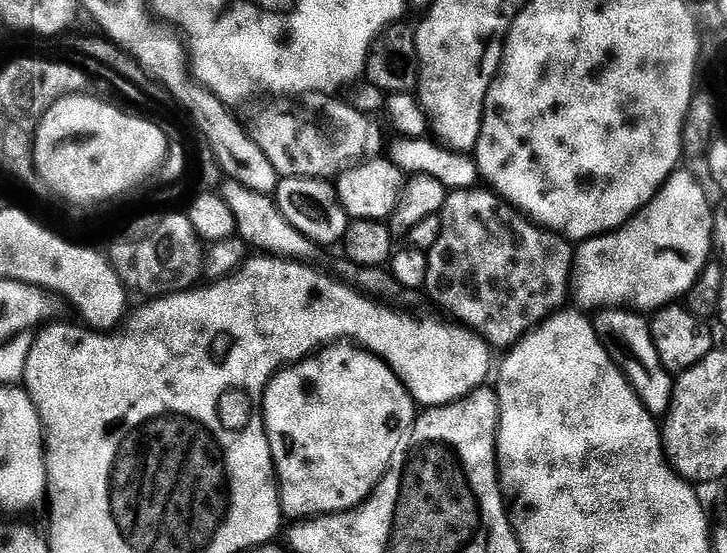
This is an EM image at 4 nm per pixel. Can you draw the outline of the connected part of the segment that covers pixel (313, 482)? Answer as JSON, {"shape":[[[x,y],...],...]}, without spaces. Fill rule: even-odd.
{"shape":[[[340,344],[329,347],[320,353],[323,357],[320,361],[317,361],[313,354],[307,360],[301,360],[299,364],[280,369],[273,376],[272,381],[268,383],[268,389],[264,391],[264,429],[270,442],[274,475],[280,485],[280,507],[285,517],[315,518],[358,509],[376,491],[380,480],[391,469],[392,462],[401,451],[402,445],[407,441],[408,433],[411,432],[418,415],[418,405],[410,393],[404,389],[403,382],[393,374],[391,368],[384,361],[379,360],[371,352],[365,352],[359,346]]]}

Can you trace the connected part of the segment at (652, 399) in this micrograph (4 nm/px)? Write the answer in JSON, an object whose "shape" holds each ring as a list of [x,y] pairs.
{"shape":[[[625,307],[601,308],[595,313],[594,323],[610,358],[623,370],[648,413],[657,418],[667,416],[668,408],[672,405],[674,376],[666,370],[666,366],[662,366],[662,358],[658,358],[658,346],[654,346],[649,317]]]}

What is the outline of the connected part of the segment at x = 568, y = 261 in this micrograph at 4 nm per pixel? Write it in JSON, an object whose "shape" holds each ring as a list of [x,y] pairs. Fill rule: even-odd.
{"shape":[[[482,187],[449,191],[439,215],[442,234],[438,242],[427,249],[428,273],[424,288],[438,307],[449,312],[447,315],[453,321],[479,333],[493,349],[508,350],[567,305],[564,303],[568,296],[570,300],[570,285],[574,280],[574,248],[560,233],[545,231],[520,209],[506,206],[495,191]]]}

